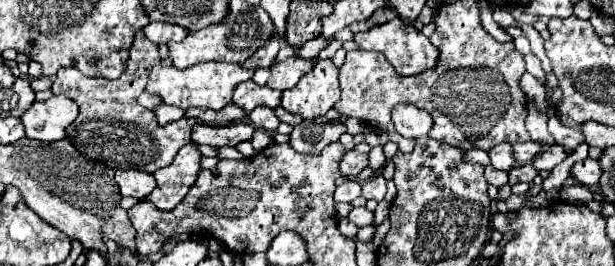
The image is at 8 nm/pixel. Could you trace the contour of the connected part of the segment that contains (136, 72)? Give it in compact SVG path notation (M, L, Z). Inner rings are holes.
M137 31L129 53L127 69L115 81L85 77L81 71L67 67L57 73L51 89L53 95L65 95L79 105L79 115L67 129L69 141L77 147L77 151L113 169L141 169L155 173L157 169L167 167L175 159L177 151L191 141L191 131L197 125L197 119L179 119L159 125L155 113L137 103L137 95L145 91L151 67L159 63L157 43L149 41L143 31Z

